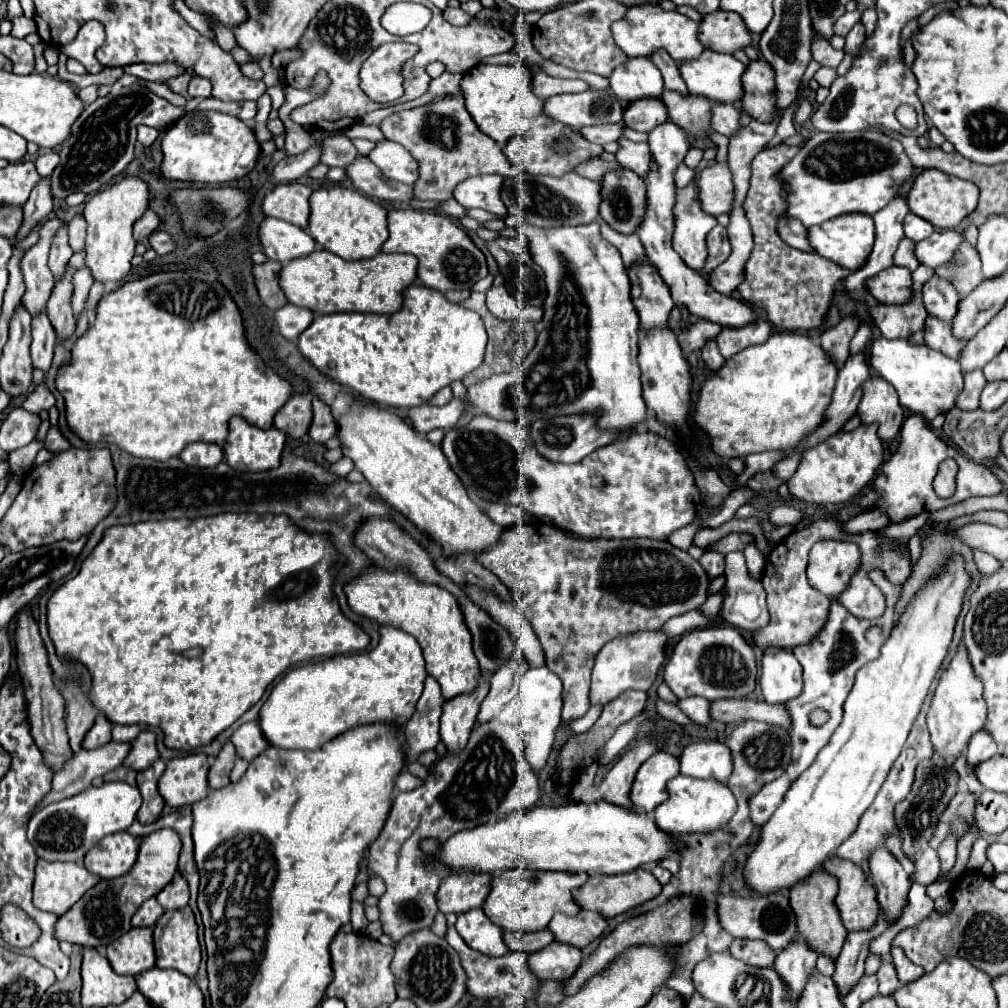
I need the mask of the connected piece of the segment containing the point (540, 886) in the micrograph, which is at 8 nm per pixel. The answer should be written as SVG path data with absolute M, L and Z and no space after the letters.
M509 869L495 873L491 879L491 891L483 903L485 915L501 929L507 931L541 931L547 927L555 913L577 915L579 907L573 903L571 889L587 881L587 873L551 873L551 871L527 871Z

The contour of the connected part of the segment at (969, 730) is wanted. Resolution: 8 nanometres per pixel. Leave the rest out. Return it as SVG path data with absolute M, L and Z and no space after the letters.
M961 643L955 659L951 661L951 665L941 675L941 681L939 681L937 691L933 695L933 701L931 701L931 709L927 713L927 727L931 733L933 749L949 765L953 765L963 755L963 751L967 751L969 739L985 723L987 707L983 703L981 693L983 693L983 687L979 687L979 679L975 679L975 673L971 671L971 663L967 659L967 651Z

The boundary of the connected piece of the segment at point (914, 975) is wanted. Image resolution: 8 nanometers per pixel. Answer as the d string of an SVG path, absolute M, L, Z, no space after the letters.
M893 947L893 949L891 949L891 959L893 959L893 965L895 965L895 969L897 969L897 977L899 977L901 983L911 983L911 981L919 979L919 977L925 973L923 967L911 963L911 961L905 957L905 953L903 953L901 947Z

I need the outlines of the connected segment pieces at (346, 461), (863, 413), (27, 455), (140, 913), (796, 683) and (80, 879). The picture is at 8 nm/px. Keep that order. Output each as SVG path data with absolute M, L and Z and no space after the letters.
M343 457L343 459L339 459L337 463L333 463L333 465L329 465L331 467L331 471L335 471L337 475L341 475L341 477L345 477L355 465L353 465L353 461L349 459L349 457Z
M871 377L863 385L863 399L857 407L857 415L865 425L873 421L879 423L877 435L883 441L893 439L899 433L905 419L903 407L897 399L897 391L891 385L887 385L881 377Z
M35 439L31 445L27 445L27 447L21 447L19 451L13 451L11 455L9 455L9 465L11 465L11 473L13 475L19 475L19 477L23 477L29 469L31 469L31 465L33 465L33 461L35 461L35 455L37 455L37 451L39 449L43 449L43 441L39 441L39 439Z
M155 897L147 899L133 915L133 927L153 927L153 923L161 917L163 907L159 905L159 901Z
M791 651L763 655L761 659L761 691L767 703L787 703L803 691L801 665Z
M37 859L33 903L37 909L63 915L83 897L87 889L99 881L101 879L97 875L89 873L79 863Z

